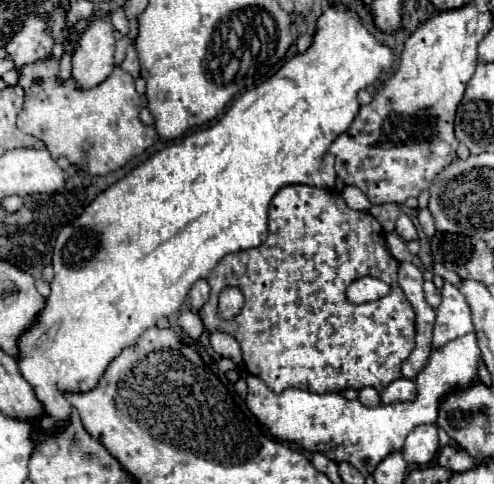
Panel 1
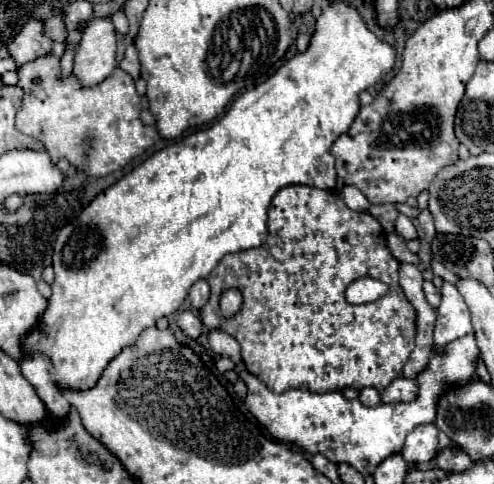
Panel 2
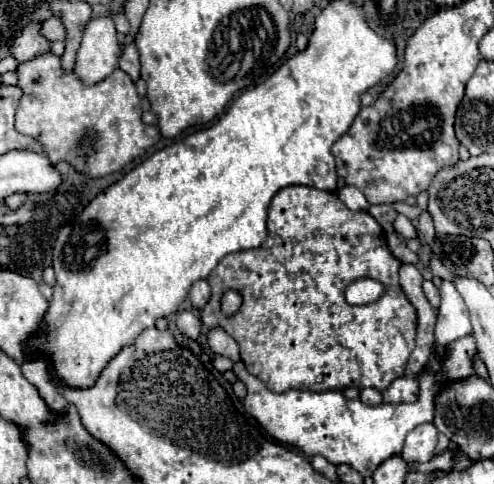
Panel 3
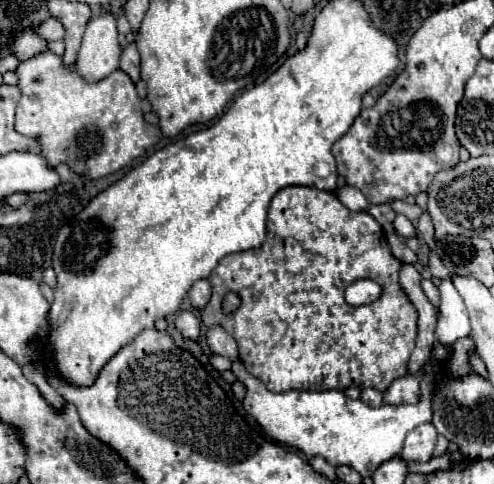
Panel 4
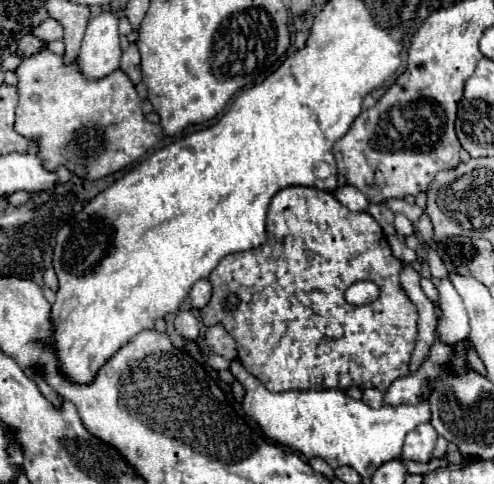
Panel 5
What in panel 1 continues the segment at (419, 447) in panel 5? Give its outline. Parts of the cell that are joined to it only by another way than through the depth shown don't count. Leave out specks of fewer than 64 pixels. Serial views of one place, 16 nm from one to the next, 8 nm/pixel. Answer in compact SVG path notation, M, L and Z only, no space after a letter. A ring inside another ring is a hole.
M434 424L416 426L402 448L404 460L410 464L426 464L434 458L438 450L438 428Z

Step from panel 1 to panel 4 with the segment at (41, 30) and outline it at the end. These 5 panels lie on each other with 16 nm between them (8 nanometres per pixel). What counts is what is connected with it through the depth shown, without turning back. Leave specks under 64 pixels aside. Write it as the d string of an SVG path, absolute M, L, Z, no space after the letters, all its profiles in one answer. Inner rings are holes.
M34 28L26 30L18 40L16 40L16 50L14 54L20 58L20 60L28 60L40 52L44 52L48 48L46 40L42 40L40 36L34 34Z

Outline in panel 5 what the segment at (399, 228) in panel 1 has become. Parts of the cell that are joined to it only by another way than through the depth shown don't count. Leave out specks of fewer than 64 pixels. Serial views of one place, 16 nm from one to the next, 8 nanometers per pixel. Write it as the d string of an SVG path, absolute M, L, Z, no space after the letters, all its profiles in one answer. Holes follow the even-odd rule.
M396 214L396 218L394 218L394 228L396 228L396 232L398 232L400 236L414 234L414 226L412 226L412 222L410 222L406 216L402 216L402 214Z

